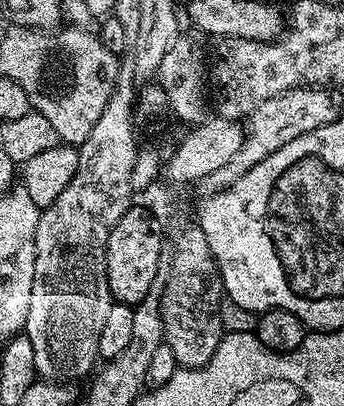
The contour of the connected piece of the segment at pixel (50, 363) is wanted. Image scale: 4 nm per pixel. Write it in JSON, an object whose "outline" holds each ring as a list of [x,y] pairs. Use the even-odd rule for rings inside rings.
{"outline":[[[126,58],[118,65],[118,77],[114,83],[112,94],[108,98],[108,106],[104,106],[104,114],[100,114],[100,122],[96,122],[96,126],[92,126],[92,134],[88,134],[88,138],[78,148],[78,165],[76,166],[76,174],[72,178],[72,182],[68,182],[68,187],[64,189],[64,194],[60,194],[60,198],[56,198],[56,202],[52,202],[52,206],[42,209],[42,217],[36,226],[36,270],[34,271],[34,281],[32,282],[32,302],[28,305],[28,322],[26,323],[24,334],[32,342],[32,350],[36,357],[36,373],[41,379],[51,382],[78,382],[81,376],[89,377],[95,371],[96,365],[99,363],[98,347],[100,346],[100,329],[104,326],[104,318],[108,314],[112,297],[110,287],[108,286],[108,274],[106,273],[106,251],[108,250],[108,238],[112,234],[112,230],[116,226],[116,222],[120,222],[120,218],[132,207],[132,168],[138,156],[139,145],[134,145],[134,120],[136,121],[136,88],[134,92],[134,80],[136,81],[136,73],[134,71],[133,59]]]}

